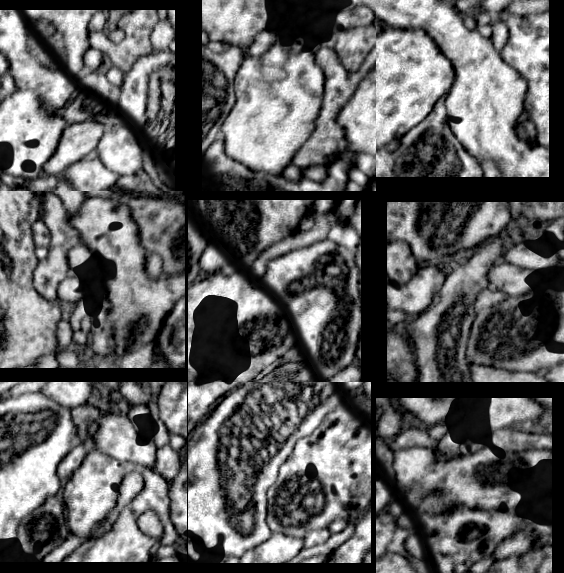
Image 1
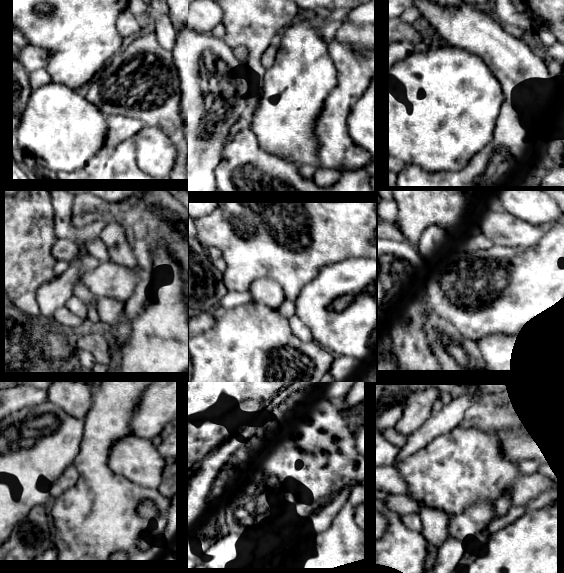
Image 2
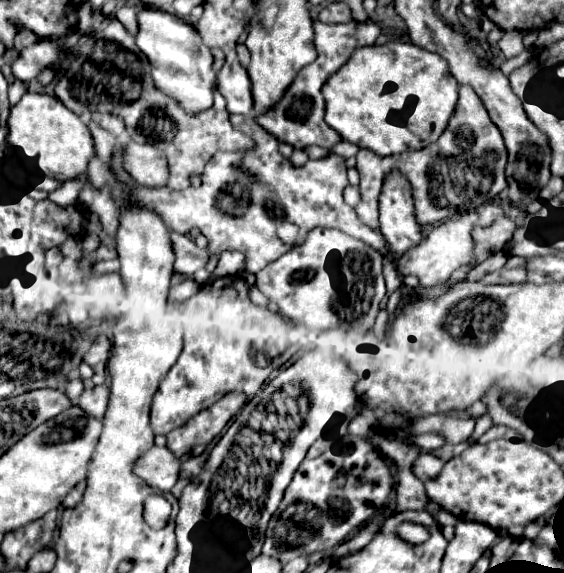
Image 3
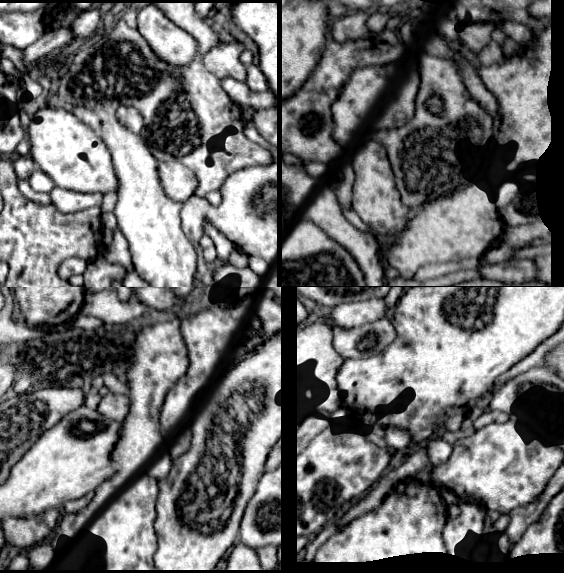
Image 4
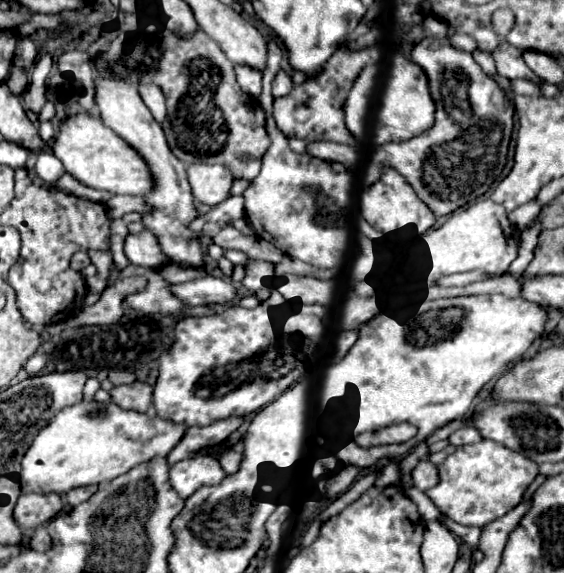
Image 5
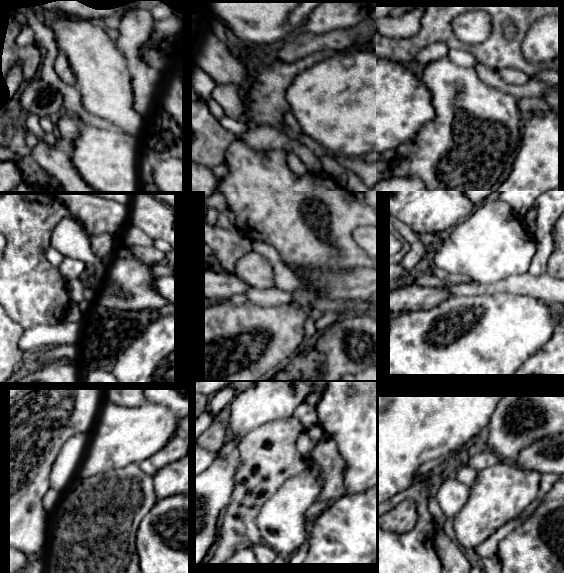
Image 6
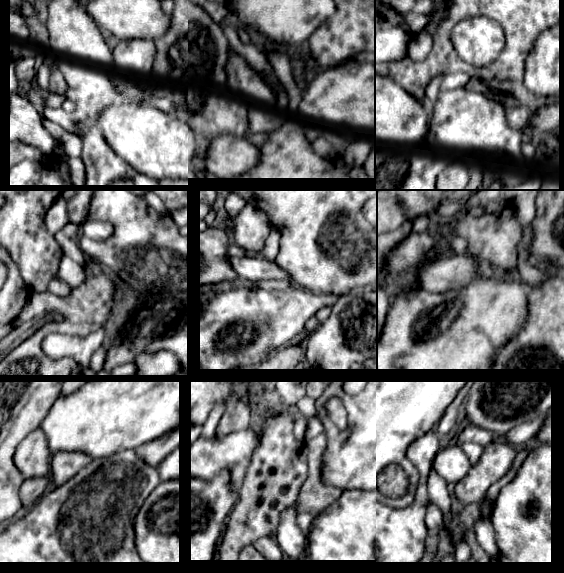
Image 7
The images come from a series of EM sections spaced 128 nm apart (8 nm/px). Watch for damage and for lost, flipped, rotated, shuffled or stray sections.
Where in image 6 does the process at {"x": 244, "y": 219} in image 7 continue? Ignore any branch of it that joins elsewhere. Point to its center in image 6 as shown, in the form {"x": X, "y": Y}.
{"x": 254, "y": 269}

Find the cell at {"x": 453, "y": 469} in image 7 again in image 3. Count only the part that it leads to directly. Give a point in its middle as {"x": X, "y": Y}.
{"x": 427, "y": 467}

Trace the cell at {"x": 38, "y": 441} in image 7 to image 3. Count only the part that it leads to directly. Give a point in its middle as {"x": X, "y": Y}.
{"x": 18, "y": 548}

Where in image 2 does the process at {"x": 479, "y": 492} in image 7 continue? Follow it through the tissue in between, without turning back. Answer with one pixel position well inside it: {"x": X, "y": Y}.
{"x": 460, "y": 468}

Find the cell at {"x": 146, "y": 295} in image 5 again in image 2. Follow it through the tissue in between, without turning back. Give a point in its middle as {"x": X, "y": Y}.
{"x": 109, "y": 309}

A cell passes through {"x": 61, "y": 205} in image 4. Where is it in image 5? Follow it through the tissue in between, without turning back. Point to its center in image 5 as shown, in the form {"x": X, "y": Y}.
{"x": 69, "y": 185}

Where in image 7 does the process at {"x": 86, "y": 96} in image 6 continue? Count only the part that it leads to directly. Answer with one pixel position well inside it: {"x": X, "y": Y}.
{"x": 80, "y": 47}

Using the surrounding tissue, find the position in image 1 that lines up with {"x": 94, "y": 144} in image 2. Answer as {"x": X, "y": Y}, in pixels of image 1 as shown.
{"x": 68, "y": 153}

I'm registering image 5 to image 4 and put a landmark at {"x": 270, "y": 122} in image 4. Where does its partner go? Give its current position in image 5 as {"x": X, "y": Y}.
{"x": 290, "y": 113}

